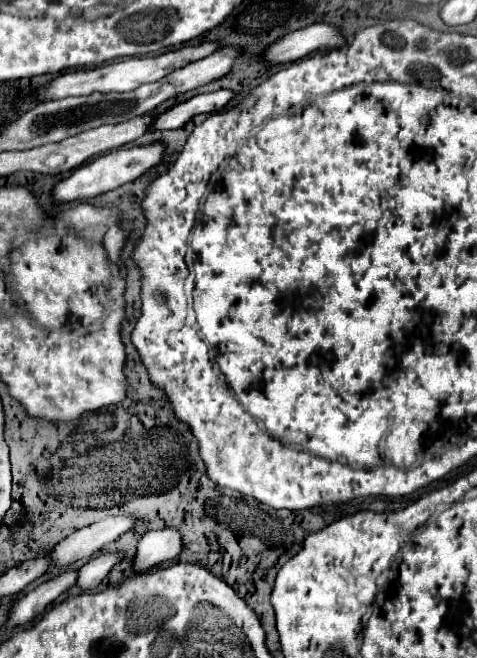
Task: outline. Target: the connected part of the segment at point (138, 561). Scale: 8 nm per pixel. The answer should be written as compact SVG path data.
M176 527L146 531L138 541L138 553L134 557L134 569L146 571L158 563L172 561L184 549L182 535Z

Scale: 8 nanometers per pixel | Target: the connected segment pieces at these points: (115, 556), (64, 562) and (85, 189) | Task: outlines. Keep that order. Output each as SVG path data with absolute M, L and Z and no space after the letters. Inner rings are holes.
M104 553L104 555L98 555L94 559L90 559L86 565L80 567L78 571L78 587L82 589L92 589L96 587L108 573L110 569L120 563L124 559L122 553Z
M124 515L124 517L106 517L98 523L92 523L60 541L52 549L52 557L56 557L56 565L62 567L74 565L76 561L88 559L90 555L98 553L106 543L116 541L126 531L132 531L136 527L136 521L138 517Z
M154 141L154 143L142 145L142 147L128 147L128 149L116 149L110 153L104 153L104 155L96 157L94 161L84 163L82 167L74 169L74 173L68 179L60 181L52 191L54 201L56 203L74 203L74 201L82 201L82 199L92 199L92 197L98 197L128 181L134 181L140 175L144 175L148 169L156 167L162 161L164 151L166 151L166 145L162 141Z

